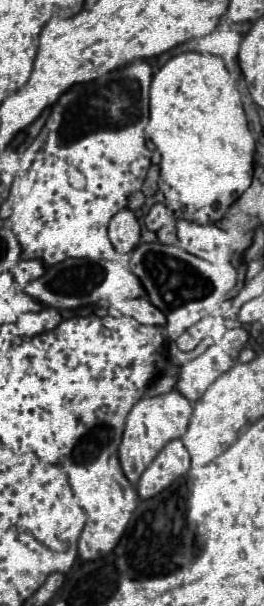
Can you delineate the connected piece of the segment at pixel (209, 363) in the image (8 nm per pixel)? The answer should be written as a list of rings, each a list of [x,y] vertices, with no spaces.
[[[213,345],[203,355],[181,367],[175,391],[187,397],[189,401],[197,401],[219,375],[231,369],[231,365],[231,357],[221,347]]]

